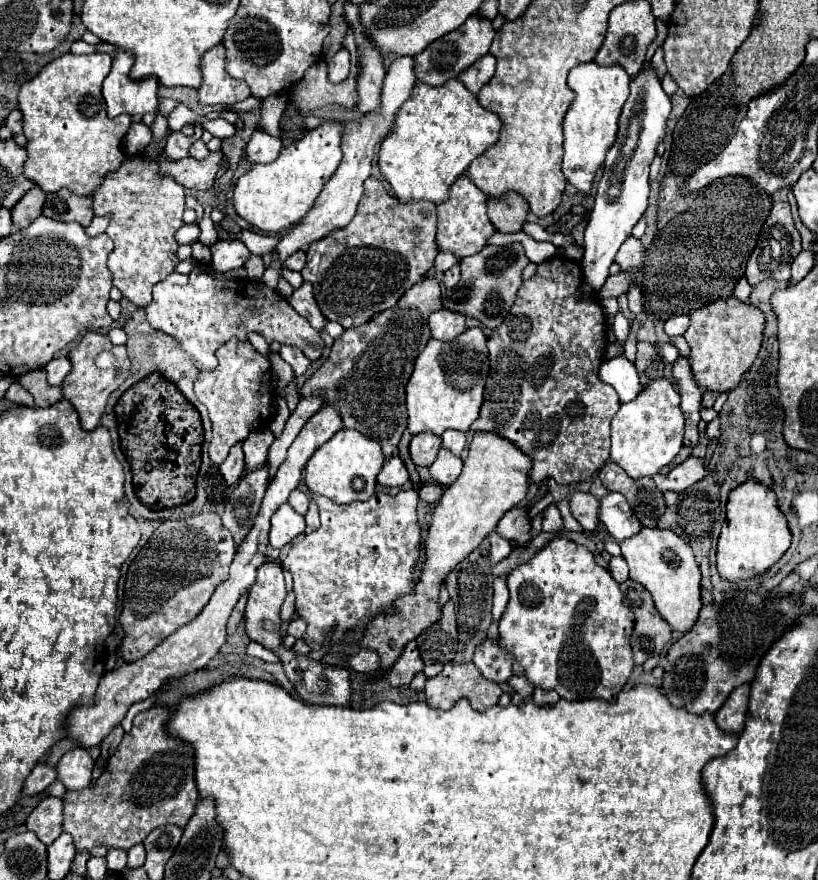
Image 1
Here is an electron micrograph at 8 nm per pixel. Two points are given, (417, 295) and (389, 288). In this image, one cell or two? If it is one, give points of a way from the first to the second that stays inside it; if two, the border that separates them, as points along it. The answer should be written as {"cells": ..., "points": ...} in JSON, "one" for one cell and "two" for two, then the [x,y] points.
{"cells":"two","points":[[346,329],[364,325],[373,319],[375,315],[393,308],[398,303],[398,300],[416,282],[419,282],[422,276],[426,275]]}

